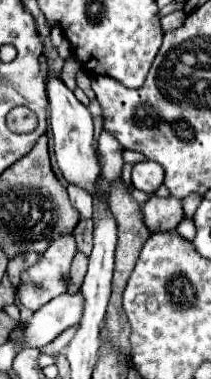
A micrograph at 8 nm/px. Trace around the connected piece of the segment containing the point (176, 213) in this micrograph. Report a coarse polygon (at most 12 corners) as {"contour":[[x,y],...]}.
{"contour":[[151,196],[143,206],[147,228],[173,232],[187,218],[183,202]]}

